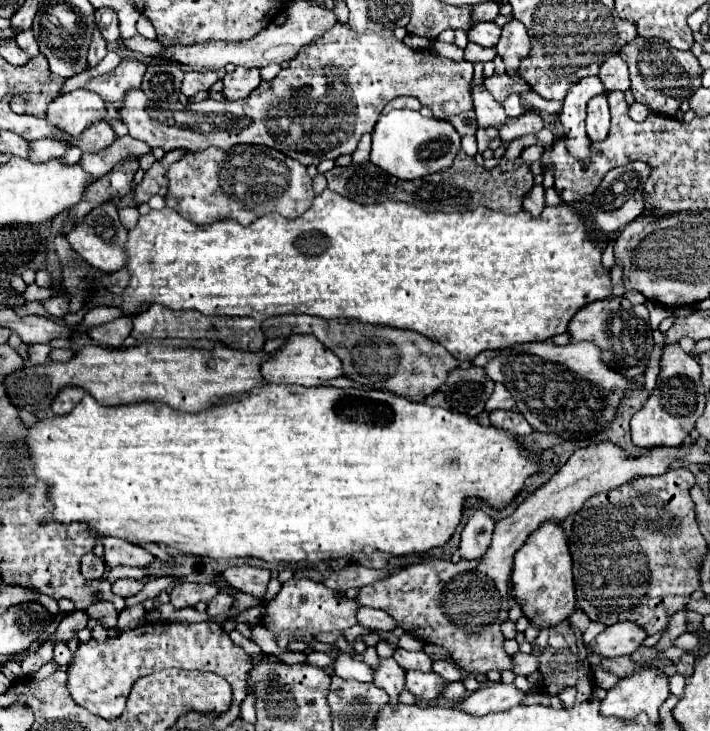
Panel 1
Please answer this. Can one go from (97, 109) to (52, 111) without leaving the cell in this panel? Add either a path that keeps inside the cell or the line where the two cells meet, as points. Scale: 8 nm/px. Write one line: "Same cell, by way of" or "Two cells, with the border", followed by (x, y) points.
Same cell, by way of (76, 104)

